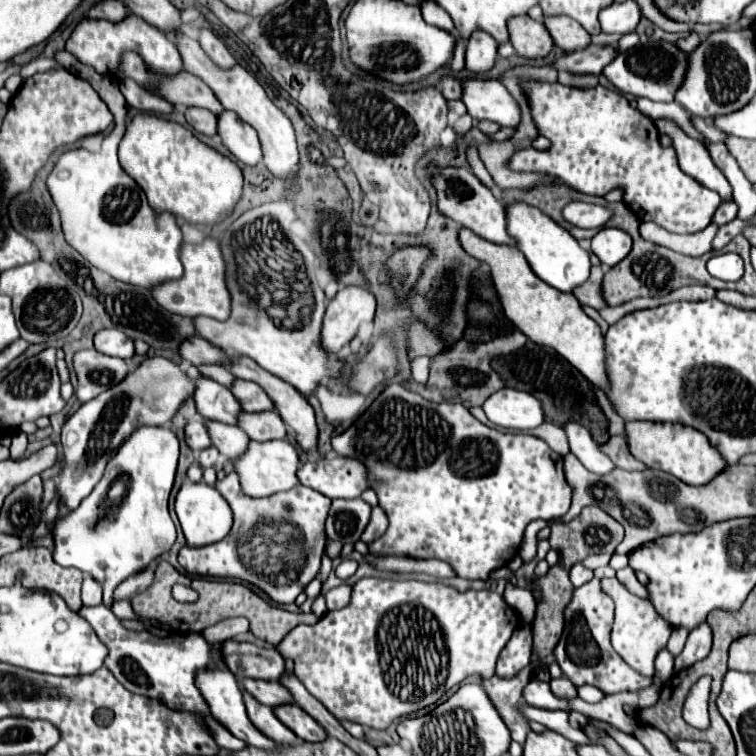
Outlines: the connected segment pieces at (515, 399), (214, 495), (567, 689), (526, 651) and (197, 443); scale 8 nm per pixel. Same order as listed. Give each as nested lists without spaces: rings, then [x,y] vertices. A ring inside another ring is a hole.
[[[511,387],[493,393],[483,403],[483,411],[493,425],[503,429],[527,431],[539,427],[545,421],[541,403],[533,395]]]
[[[189,479],[183,481],[183,487],[175,499],[175,513],[179,517],[187,543],[193,547],[203,547],[203,545],[221,541],[229,533],[231,523],[233,523],[229,503],[221,497],[221,493],[217,493],[217,489],[213,485],[207,485],[203,481],[199,481],[199,483],[193,483]]]
[[[561,675],[559,679],[551,679],[551,691],[557,697],[575,697],[577,695],[577,687],[565,675]]]
[[[523,625],[513,633],[509,643],[501,651],[499,661],[497,661],[497,675],[501,679],[509,679],[511,675],[515,677],[521,669],[529,667],[531,665],[531,649],[533,649],[531,627]]]
[[[195,417],[193,421],[189,421],[185,425],[185,441],[187,445],[191,447],[191,450],[195,457],[197,457],[204,449],[211,447],[211,437],[207,433],[207,427],[205,427],[205,419],[201,417]]]

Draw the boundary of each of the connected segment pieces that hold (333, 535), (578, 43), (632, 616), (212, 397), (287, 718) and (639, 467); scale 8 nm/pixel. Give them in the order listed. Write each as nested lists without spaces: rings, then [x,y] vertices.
[[[335,499],[327,517],[326,535],[329,541],[357,543],[371,519],[371,505],[363,499]]]
[[[549,17],[545,21],[545,27],[549,29],[555,45],[561,47],[565,53],[585,49],[591,43],[591,35],[585,33],[585,29],[569,17]]]
[[[617,577],[603,579],[601,585],[603,585],[603,591],[607,595],[611,595],[615,601],[615,623],[613,623],[613,631],[611,631],[613,649],[635,671],[639,671],[641,675],[653,677],[655,675],[655,657],[667,645],[667,639],[669,639],[673,627],[663,617],[659,617],[659,613],[653,609],[651,601],[633,595],[623,583],[619,583]]]
[[[209,377],[197,379],[195,385],[195,403],[197,411],[209,419],[225,425],[237,425],[239,413],[243,411],[233,393]]]
[[[297,705],[275,707],[275,715],[303,741],[323,741],[327,737],[325,729]]]
[[[611,437],[609,443],[605,443],[601,447],[609,457],[611,461],[619,467],[619,469],[627,469],[627,471],[645,471],[647,465],[637,461],[631,453],[629,453],[629,445],[627,445],[627,439],[625,437]]]

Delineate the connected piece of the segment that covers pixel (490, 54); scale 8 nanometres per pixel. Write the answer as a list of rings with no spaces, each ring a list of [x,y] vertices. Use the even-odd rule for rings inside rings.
[[[475,31],[467,41],[465,69],[471,73],[485,73],[493,69],[497,59],[497,41],[483,31]]]

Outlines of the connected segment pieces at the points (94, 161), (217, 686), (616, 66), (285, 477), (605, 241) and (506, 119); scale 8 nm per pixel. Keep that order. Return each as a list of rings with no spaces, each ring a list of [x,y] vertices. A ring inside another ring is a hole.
[[[59,51],[55,59],[69,71],[77,73],[93,85],[99,97],[107,103],[114,116],[114,129],[103,139],[99,151],[71,149],[65,151],[55,163],[47,185],[49,193],[61,213],[65,239],[77,249],[91,265],[109,273],[117,281],[131,283],[143,289],[153,289],[165,281],[179,279],[183,265],[179,259],[183,247],[183,233],[175,217],[163,213],[155,217],[141,187],[123,171],[118,159],[118,147],[126,131],[128,106],[119,91],[117,79],[105,79],[91,67],[77,63],[67,51]]]
[[[203,669],[197,673],[195,678],[195,684],[201,692],[201,695],[205,697],[205,701],[209,703],[209,709],[213,713],[213,717],[217,721],[221,721],[235,737],[239,737],[241,741],[245,741],[247,745],[251,747],[257,747],[257,749],[263,749],[263,751],[277,751],[281,749],[283,745],[275,743],[273,739],[265,737],[247,717],[247,711],[245,711],[245,703],[243,703],[243,697],[241,697],[241,689],[237,685],[237,679],[233,673],[229,671],[223,671],[223,669]]]
[[[647,41],[639,43],[623,53],[619,53],[605,69],[605,77],[621,91],[635,97],[647,97],[651,101],[671,103],[675,99],[677,89],[685,81],[685,73],[689,67],[689,55],[683,53],[673,41]]]
[[[251,441],[247,453],[233,461],[235,471],[241,477],[241,485],[243,485],[243,493],[247,493],[249,497],[269,497],[277,491],[287,491],[299,485],[297,481],[297,469],[301,467],[301,459],[299,459],[299,451],[287,443],[287,441]]]
[[[603,227],[593,239],[591,239],[591,251],[601,259],[603,265],[617,265],[623,261],[631,251],[631,237],[629,233],[615,229],[615,227]]]
[[[473,79],[473,81],[463,83],[463,103],[467,105],[467,113],[475,119],[475,123],[483,121],[483,119],[495,121],[495,123],[499,123],[503,127],[517,127],[521,123],[521,107],[519,107],[519,103],[511,97],[511,93],[499,81]]]

